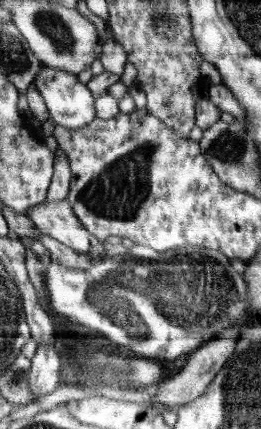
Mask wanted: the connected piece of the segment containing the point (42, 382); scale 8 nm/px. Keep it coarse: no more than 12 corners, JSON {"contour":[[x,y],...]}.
{"contour":[[39,343],[28,375],[34,397],[60,387],[61,360]]}

